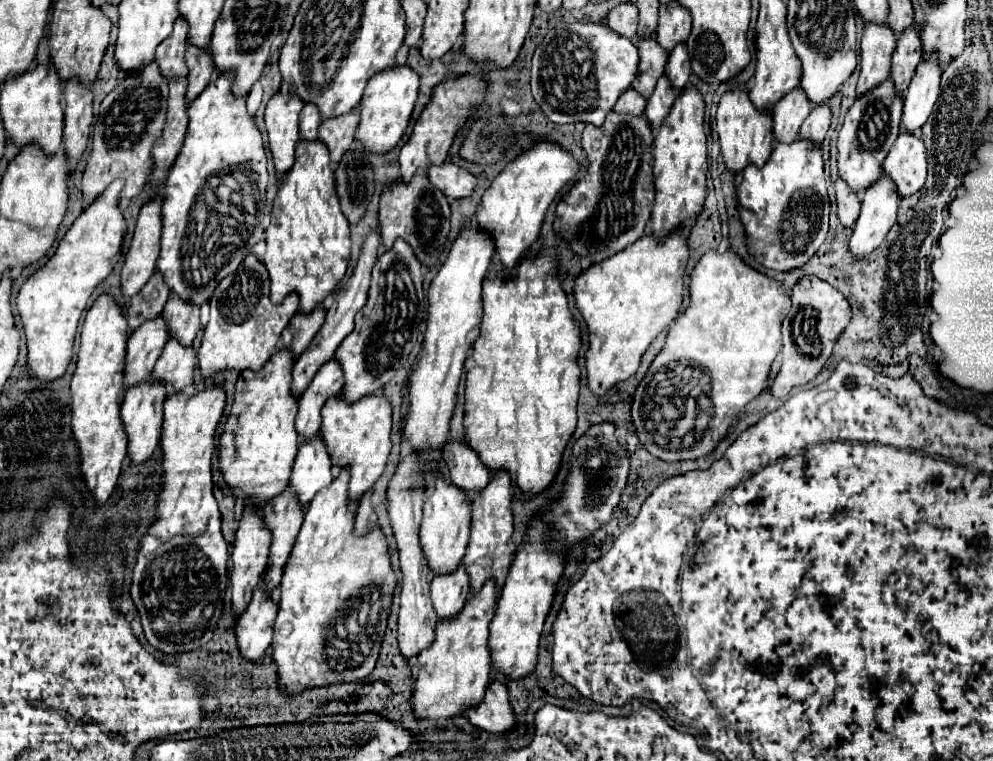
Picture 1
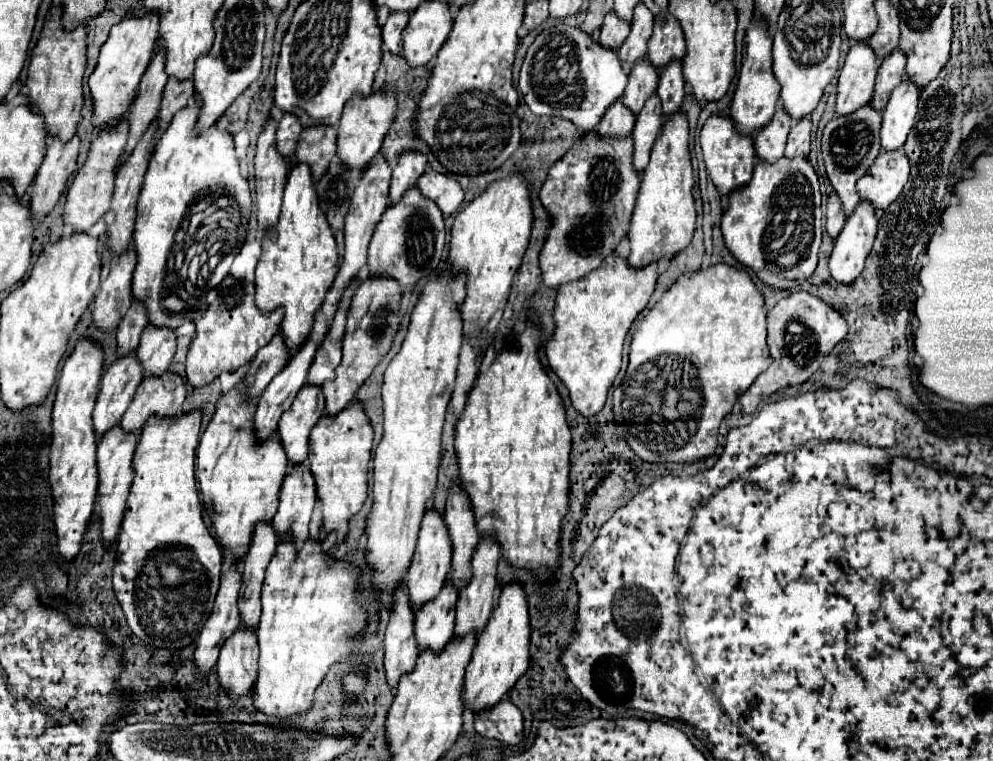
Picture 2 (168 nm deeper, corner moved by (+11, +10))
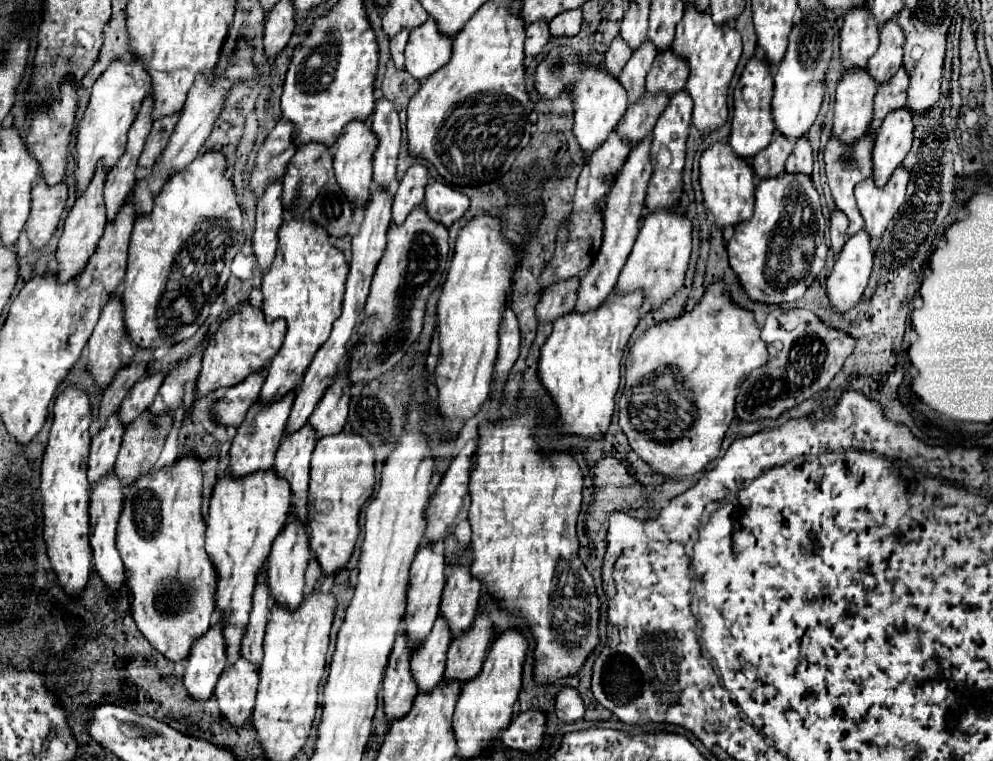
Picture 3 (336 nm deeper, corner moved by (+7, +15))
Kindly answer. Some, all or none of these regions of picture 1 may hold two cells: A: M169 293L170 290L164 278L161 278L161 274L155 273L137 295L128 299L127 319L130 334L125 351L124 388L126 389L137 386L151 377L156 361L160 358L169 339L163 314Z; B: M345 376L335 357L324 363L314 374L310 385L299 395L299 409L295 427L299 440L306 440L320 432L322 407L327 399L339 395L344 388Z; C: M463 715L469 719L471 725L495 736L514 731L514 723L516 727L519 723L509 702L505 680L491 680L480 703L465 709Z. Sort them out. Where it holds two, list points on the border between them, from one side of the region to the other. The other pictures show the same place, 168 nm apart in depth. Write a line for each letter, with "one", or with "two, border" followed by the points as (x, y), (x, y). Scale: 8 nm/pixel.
A: two, border (162, 314), (146, 318), (130, 332)
B: one
C: one

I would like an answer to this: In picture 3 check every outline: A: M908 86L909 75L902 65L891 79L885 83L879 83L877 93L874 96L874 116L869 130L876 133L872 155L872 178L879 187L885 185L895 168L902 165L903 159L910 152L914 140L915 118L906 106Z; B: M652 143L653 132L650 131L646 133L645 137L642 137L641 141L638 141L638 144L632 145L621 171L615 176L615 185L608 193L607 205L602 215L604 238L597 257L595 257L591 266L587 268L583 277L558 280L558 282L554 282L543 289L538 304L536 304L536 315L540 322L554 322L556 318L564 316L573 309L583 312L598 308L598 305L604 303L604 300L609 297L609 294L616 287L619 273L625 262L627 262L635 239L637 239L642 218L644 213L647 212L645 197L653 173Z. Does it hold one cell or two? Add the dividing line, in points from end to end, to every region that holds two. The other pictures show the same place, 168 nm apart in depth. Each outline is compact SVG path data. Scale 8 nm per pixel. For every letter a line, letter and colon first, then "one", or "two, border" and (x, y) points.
A: two, border (905, 106), (903, 105), (891, 110), (884, 117), (876, 132)
B: two, border (580, 277), (577, 293), (575, 308)

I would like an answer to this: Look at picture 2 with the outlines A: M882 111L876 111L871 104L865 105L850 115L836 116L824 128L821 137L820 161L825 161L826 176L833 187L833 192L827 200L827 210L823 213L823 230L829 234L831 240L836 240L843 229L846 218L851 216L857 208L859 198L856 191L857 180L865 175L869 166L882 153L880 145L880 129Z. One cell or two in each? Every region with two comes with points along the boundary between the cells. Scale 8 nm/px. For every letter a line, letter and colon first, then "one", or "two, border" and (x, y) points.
A: two, border (833, 190), (840, 201), (842, 211), (846, 217)

